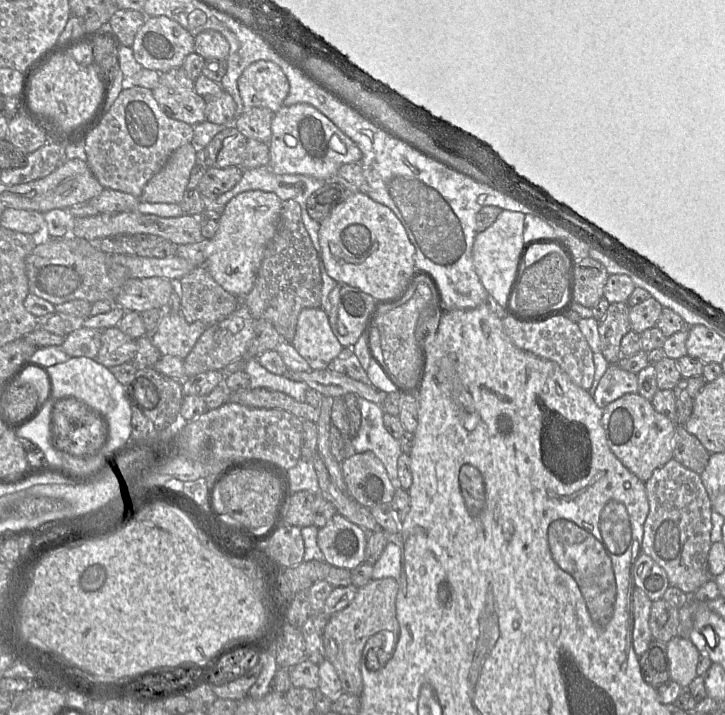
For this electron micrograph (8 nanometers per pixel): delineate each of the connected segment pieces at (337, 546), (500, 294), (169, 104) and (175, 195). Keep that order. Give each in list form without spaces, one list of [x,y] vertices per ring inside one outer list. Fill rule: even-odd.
[[[336,513],[324,527],[319,528],[317,544],[328,564],[352,570],[364,561],[367,538],[365,530]]]
[[[502,210],[496,220],[484,231],[477,233],[472,257],[475,271],[490,299],[506,308],[511,285],[515,279],[515,265],[523,240],[525,214]]]
[[[183,67],[160,73],[159,82],[152,93],[168,117],[191,126],[206,120],[206,102],[195,92],[194,81],[186,75]]]
[[[189,143],[171,153],[164,166],[144,186],[140,201],[179,204],[187,189],[197,150]]]

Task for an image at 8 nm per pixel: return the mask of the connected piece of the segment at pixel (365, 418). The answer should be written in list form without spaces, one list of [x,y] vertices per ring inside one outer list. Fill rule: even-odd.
[[[358,398],[361,424],[352,445],[355,453],[373,452],[383,463],[395,489],[401,488],[398,478],[397,461],[402,454],[399,440],[386,430],[380,405]]]

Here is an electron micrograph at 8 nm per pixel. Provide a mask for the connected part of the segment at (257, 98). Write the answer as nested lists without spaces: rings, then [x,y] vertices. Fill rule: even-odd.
[[[267,60],[250,64],[238,79],[244,109],[267,108],[276,113],[289,92],[289,82],[281,68]]]

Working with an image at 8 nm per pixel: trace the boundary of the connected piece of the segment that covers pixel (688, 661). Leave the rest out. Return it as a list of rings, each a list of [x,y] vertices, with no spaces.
[[[678,635],[667,643],[670,661],[670,679],[687,689],[698,675],[696,671],[700,652],[687,637]]]

